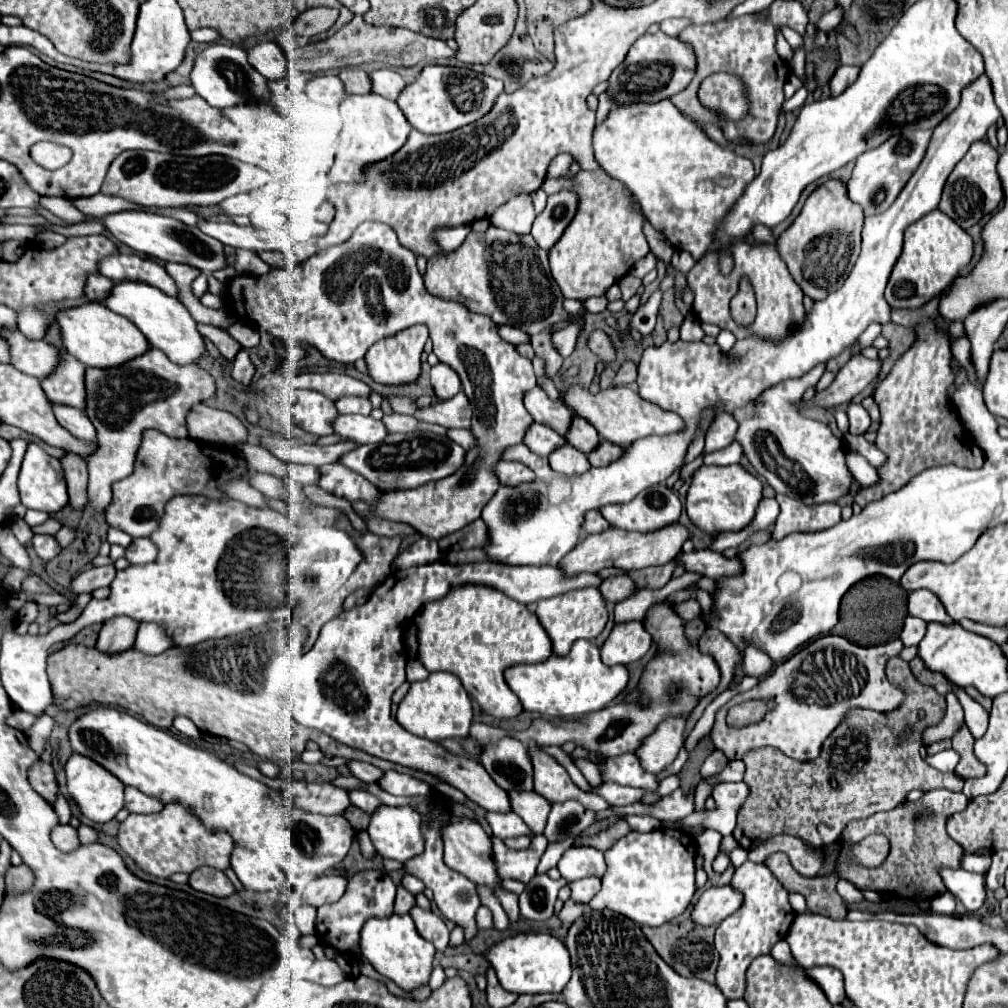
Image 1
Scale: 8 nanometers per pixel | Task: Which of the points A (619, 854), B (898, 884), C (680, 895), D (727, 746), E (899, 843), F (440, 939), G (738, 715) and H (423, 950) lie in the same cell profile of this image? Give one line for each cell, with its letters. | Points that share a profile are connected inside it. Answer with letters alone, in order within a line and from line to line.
A C
B E
D
F
G
H

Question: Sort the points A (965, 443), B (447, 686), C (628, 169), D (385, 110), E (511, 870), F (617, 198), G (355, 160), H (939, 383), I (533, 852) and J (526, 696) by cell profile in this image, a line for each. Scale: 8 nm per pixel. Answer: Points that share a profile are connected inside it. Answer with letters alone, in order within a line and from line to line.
A H
B
C
D G
E I
F
J

